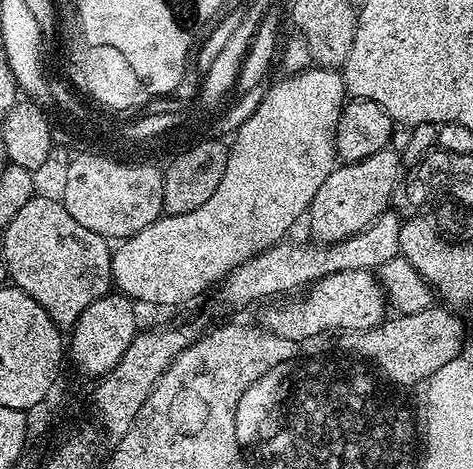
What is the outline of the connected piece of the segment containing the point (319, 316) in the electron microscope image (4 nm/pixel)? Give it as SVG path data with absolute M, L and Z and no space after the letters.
M371 270L344 271L343 277L333 277L330 273L328 278L330 281L322 278L322 285L310 292L310 301L306 301L306 305L302 305L302 301L289 308L282 305L282 309L274 309L274 315L266 317L266 321L270 321L270 325L273 329L278 329L278 333L286 333L286 337L302 337L302 333L314 333L314 329L333 327L334 321L338 321L338 325L365 327L380 320L382 301L380 291L374 289L378 278Z

